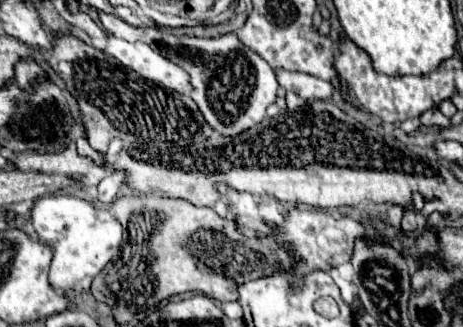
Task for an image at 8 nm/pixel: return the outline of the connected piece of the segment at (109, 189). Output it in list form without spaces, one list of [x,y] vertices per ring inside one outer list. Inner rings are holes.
[[[112,173],[110,177],[102,179],[98,185],[98,201],[112,203],[122,185],[124,185],[124,173]]]

